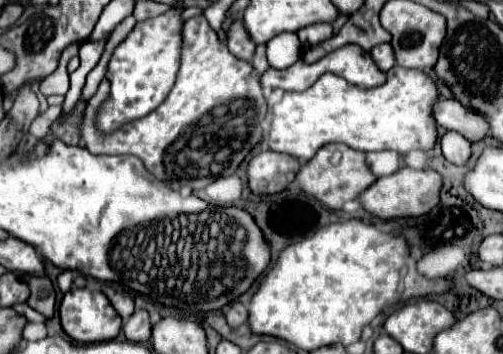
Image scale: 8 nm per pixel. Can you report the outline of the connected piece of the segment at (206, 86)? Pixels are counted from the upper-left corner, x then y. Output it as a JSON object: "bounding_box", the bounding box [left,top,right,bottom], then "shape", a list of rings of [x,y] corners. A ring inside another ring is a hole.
{"bounding_box":[82,17,268,191],"shape":[[[192,17],[186,21],[182,65],[180,65],[180,71],[170,95],[158,109],[154,109],[150,115],[142,119],[134,119],[132,123],[126,123],[124,127],[112,133],[100,133],[96,127],[96,113],[100,105],[108,99],[109,92],[110,82],[104,79],[98,87],[98,93],[88,101],[86,117],[82,125],[82,143],[94,155],[136,155],[144,161],[146,169],[164,183],[178,179],[180,187],[188,185],[188,187],[194,187],[194,191],[204,189],[206,185],[214,183],[220,177],[234,175],[240,163],[246,159],[246,155],[264,137],[262,121],[266,119],[268,105],[262,95],[260,77],[256,75],[252,63],[242,61],[228,51],[226,43],[218,39],[218,33],[208,25],[206,17]]]}

